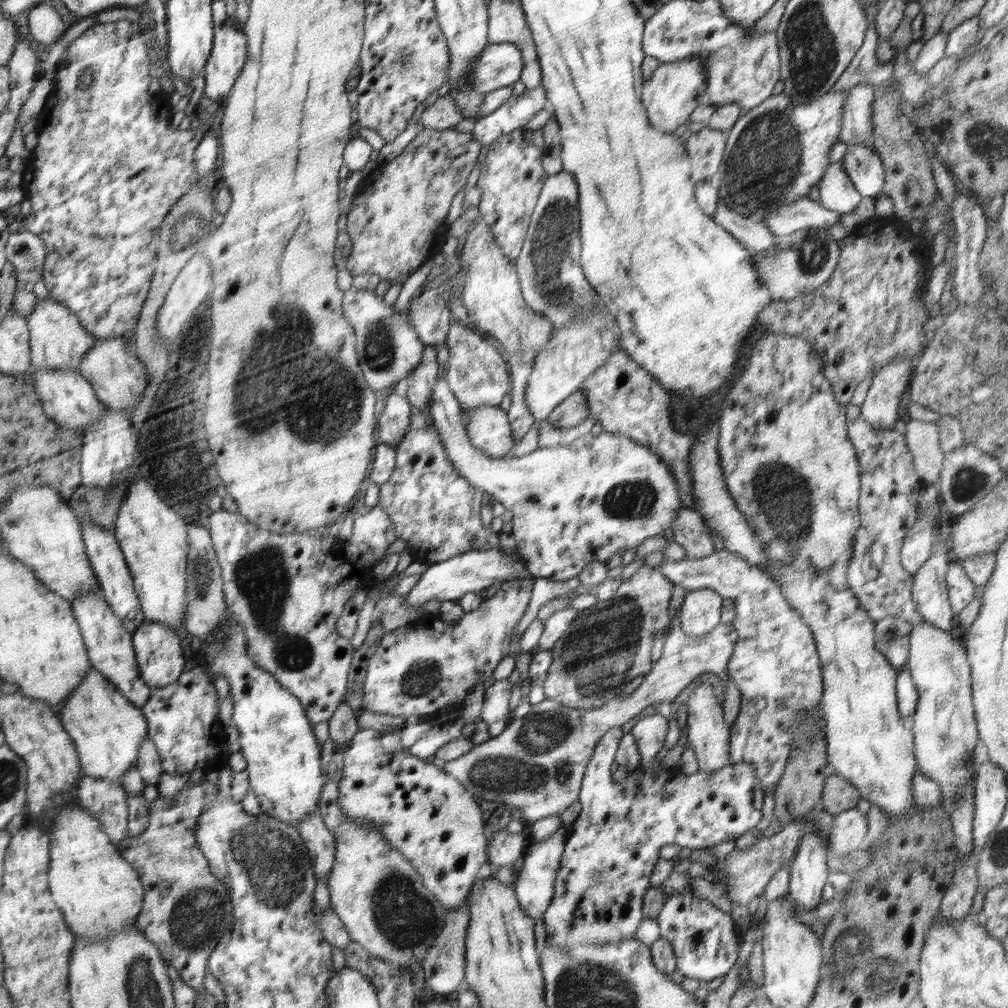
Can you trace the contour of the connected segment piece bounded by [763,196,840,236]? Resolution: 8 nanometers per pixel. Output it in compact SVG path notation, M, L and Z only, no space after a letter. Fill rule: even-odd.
M802 197L778 207L764 217L764 224L774 235L788 235L796 230L820 227L828 230L840 222L840 214L824 208L819 201Z

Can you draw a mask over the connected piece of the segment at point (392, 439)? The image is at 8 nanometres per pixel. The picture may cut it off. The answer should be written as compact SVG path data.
M394 389L388 399L380 418L378 418L378 438L380 443L398 445L408 423L412 407L406 396L400 396Z

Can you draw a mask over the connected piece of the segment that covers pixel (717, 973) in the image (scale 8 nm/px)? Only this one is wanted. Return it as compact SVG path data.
M690 890L667 897L658 915L660 937L672 944L678 972L685 977L709 982L725 976L738 958L738 936L730 914L710 904L710 901L694 896Z

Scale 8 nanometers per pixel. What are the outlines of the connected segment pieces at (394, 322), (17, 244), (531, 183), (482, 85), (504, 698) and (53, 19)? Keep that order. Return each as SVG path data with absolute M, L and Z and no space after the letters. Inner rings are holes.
M350 287L341 302L348 324L354 327L355 351L364 380L372 391L396 386L402 378L410 376L422 359L424 344L409 322L407 314L395 312L392 304L386 304L384 297L368 289Z
M19 230L10 232L6 243L7 262L14 266L19 282L38 282L43 279L46 252L44 242L33 232Z
M518 127L490 143L488 154L481 163L480 178L475 185L482 190L478 208L480 216L494 233L494 239L500 245L502 255L513 260L518 258L522 250L540 190L549 178L542 161L546 151L526 144L522 138L523 131Z
M513 43L488 44L477 56L475 62L469 64L469 72L465 72L460 82L470 86L472 93L486 95L499 90L504 86L510 86L519 81L523 68L522 54Z
M508 679L495 680L494 684L486 689L484 703L482 703L482 722L489 725L500 719L508 719L509 700L512 684Z
M41 2L28 11L30 34L42 48L54 45L66 33L66 26L53 3Z

